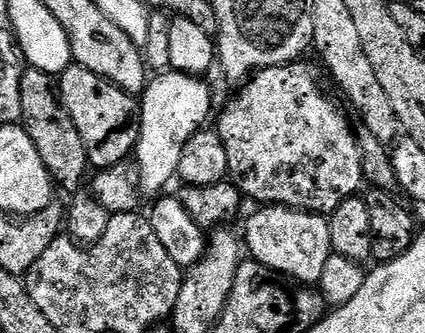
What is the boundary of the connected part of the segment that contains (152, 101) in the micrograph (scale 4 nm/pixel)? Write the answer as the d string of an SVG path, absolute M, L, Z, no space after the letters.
M166 71L145 86L140 99L139 141L134 152L137 179L145 196L160 192L171 178L175 178L186 141L207 124L212 95L204 82L197 76Z

